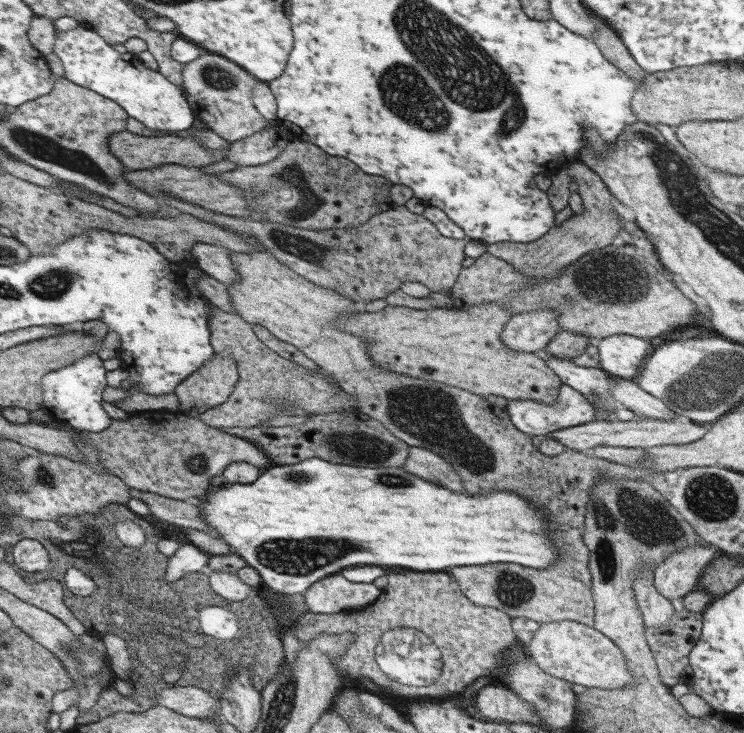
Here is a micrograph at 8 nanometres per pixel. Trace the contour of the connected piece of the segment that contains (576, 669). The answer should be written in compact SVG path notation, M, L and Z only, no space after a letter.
M571 620L541 622L539 628L533 632L529 644L525 646L525 654L531 660L535 660L543 672L567 680L569 684L609 690L633 682L633 676L627 672L627 662L621 656L619 648L611 644L611 640L607 640L607 636L603 636L595 628Z

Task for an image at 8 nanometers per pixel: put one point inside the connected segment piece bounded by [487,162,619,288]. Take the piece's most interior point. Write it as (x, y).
(544, 259)

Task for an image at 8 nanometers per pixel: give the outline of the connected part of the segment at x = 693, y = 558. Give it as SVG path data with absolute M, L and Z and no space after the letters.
M687 546L671 552L661 564L655 566L653 588L665 598L683 598L697 590L699 578L709 562L721 554L715 546Z

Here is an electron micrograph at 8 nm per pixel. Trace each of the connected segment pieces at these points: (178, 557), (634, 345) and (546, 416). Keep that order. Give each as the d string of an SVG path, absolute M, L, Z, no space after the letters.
M183 544L173 558L169 558L169 568L167 568L167 578L165 582L171 584L175 580L181 580L185 574L199 574L207 570L209 562L209 552L199 550L193 544Z
M607 336L593 344L599 354L599 370L623 380L635 378L643 360L653 352L649 342L637 336Z
M567 388L561 390L561 394L557 396L555 402L539 402L539 400L529 400L529 398L519 398L519 400L507 400L505 406L511 424L525 432L527 436L531 436L533 440L537 440L539 436L547 436L549 432L559 432L565 428L575 428L581 424L591 424L595 420L599 420L599 412L597 408L589 402L589 398L585 398L581 392Z

